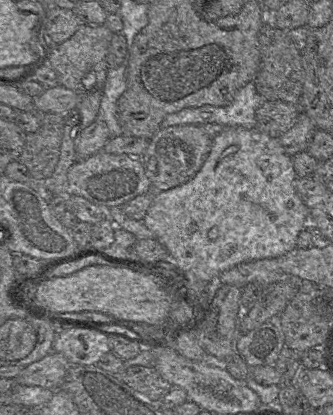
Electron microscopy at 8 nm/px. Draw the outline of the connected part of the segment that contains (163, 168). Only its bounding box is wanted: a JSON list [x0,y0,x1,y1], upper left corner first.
[141,125,212,191]

